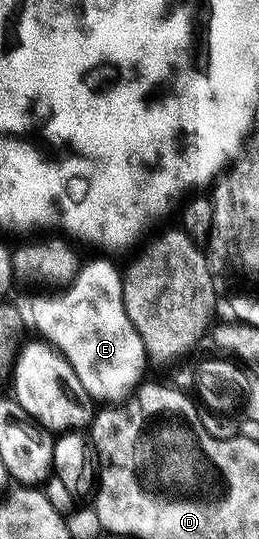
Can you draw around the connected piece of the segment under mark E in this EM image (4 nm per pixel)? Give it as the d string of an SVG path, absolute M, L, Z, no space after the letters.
M97 257L94 263L86 262L82 266L81 270L77 272L76 277L73 279L72 283L68 287L64 288L60 293L54 294L57 295L54 299L29 299L25 304L20 304L19 310L21 312L21 320L25 323L26 328L38 331L40 338L44 342L48 343L50 347L54 348L58 355L61 355L62 358L69 363L71 369L75 373L75 377L79 379L79 385L83 385L86 396L90 400L96 401L96 399L102 399L101 403L105 405L116 405L129 398L134 391L137 390L139 384L142 382L145 367L147 368L147 360L145 357L145 350L143 349L141 338L137 333L135 333L131 321L127 317L127 313L123 309L123 289L121 288L121 277L122 272L120 270L116 271L111 264L108 263L108 258Z

